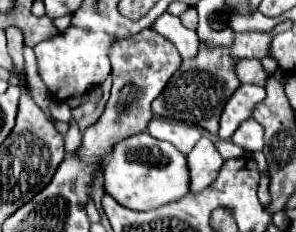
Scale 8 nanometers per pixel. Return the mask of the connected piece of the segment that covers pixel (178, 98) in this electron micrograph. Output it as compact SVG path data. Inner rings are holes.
M234 33L234 41L230 47L214 47L214 49L208 49L208 45L200 41L198 55L194 59L182 61L180 69L172 75L160 97L152 103L154 115L198 125L216 137L222 109L230 99L230 95L240 87L238 75L234 73L234 61L264 59L268 57L268 53L270 53L268 33Z

